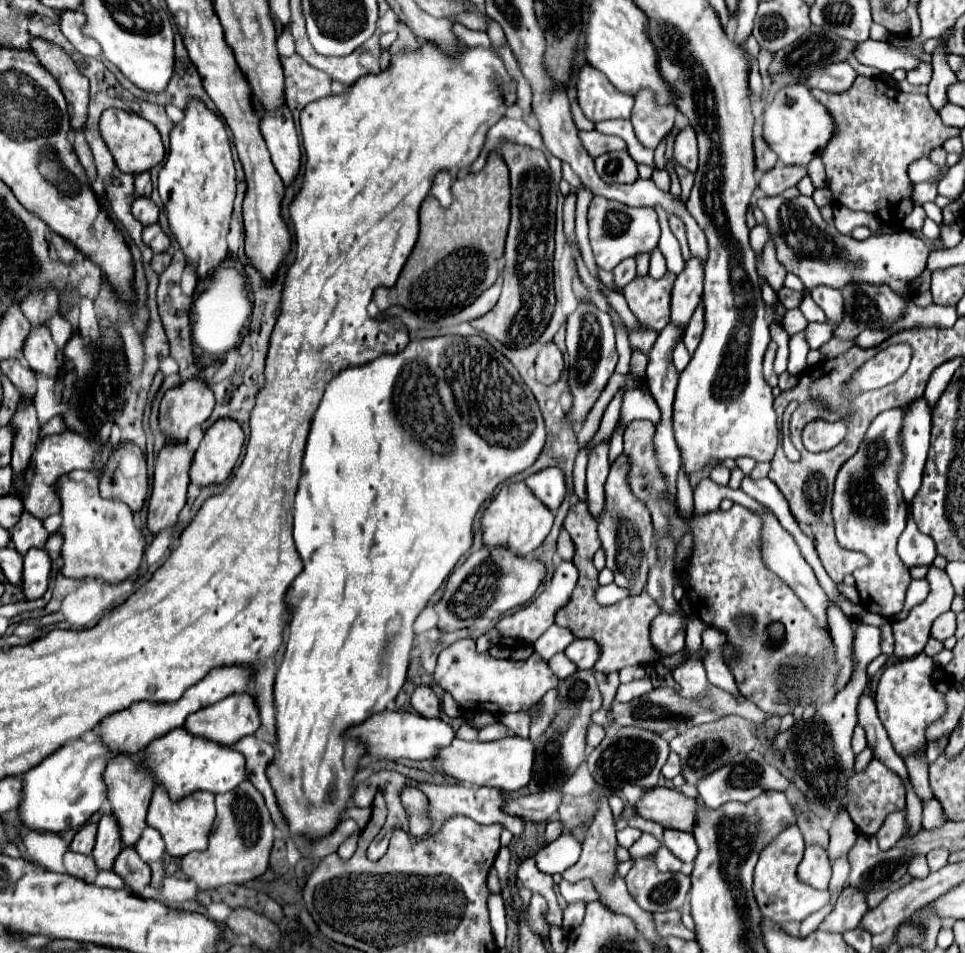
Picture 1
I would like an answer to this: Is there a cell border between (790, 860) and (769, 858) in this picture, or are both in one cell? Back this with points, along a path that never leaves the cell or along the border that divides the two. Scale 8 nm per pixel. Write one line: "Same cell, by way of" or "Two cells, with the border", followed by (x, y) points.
Same cell, by way of (779, 864)

